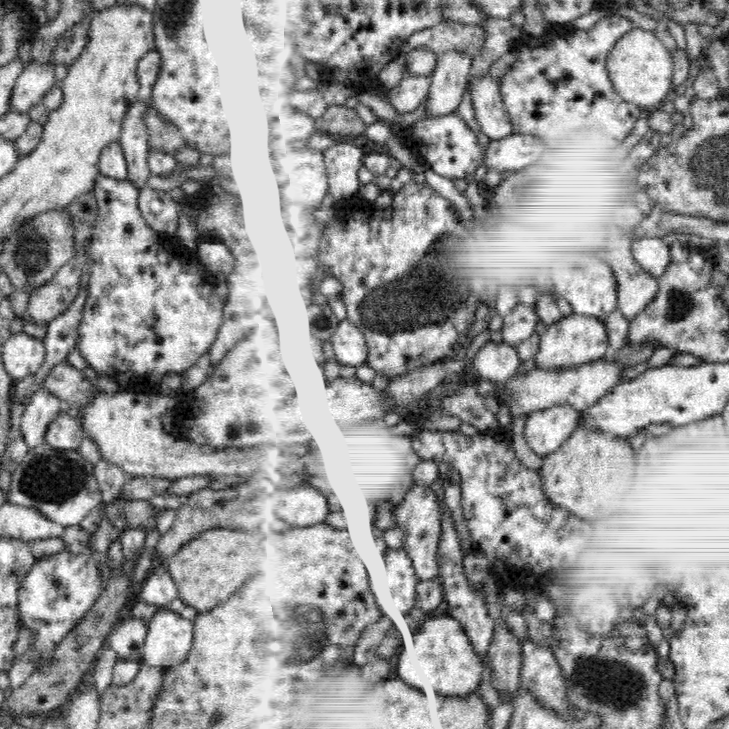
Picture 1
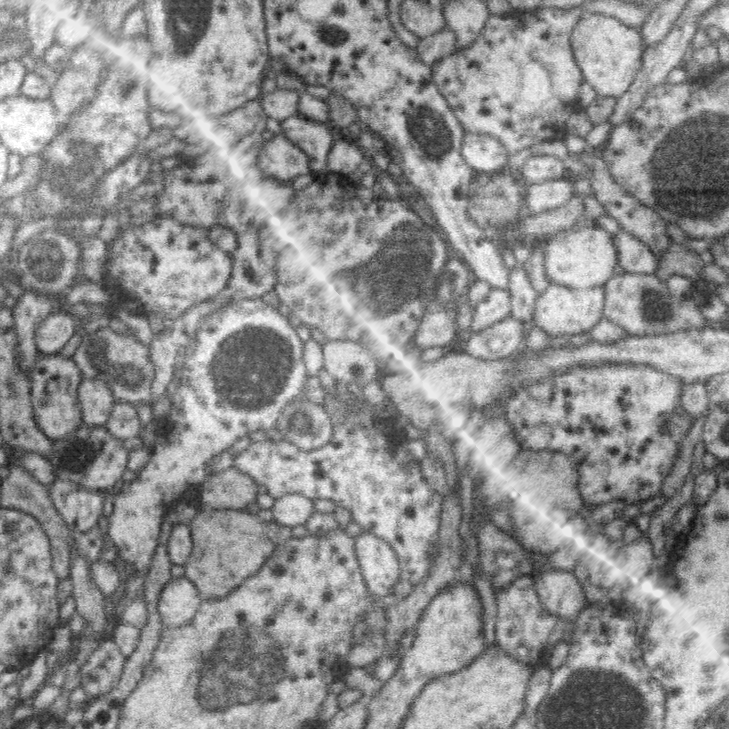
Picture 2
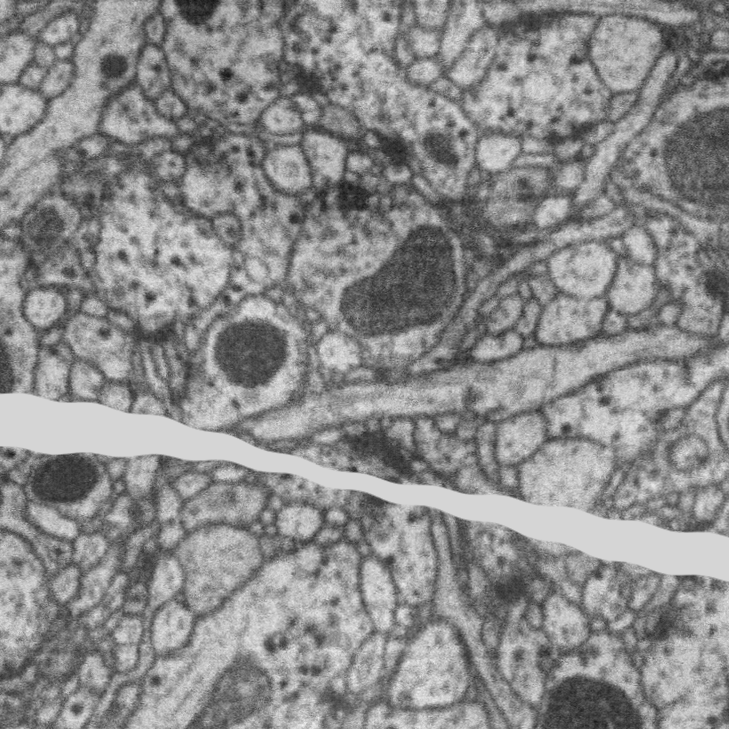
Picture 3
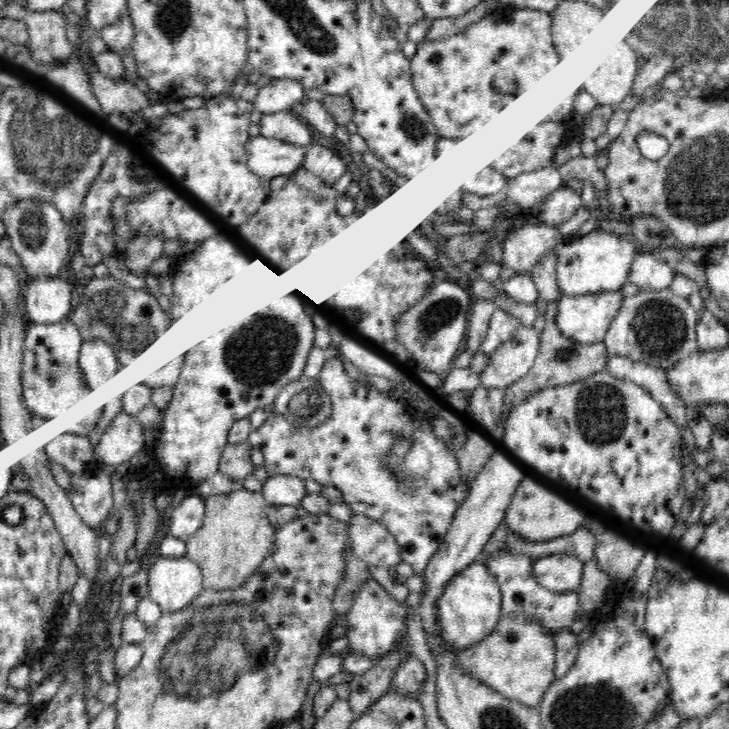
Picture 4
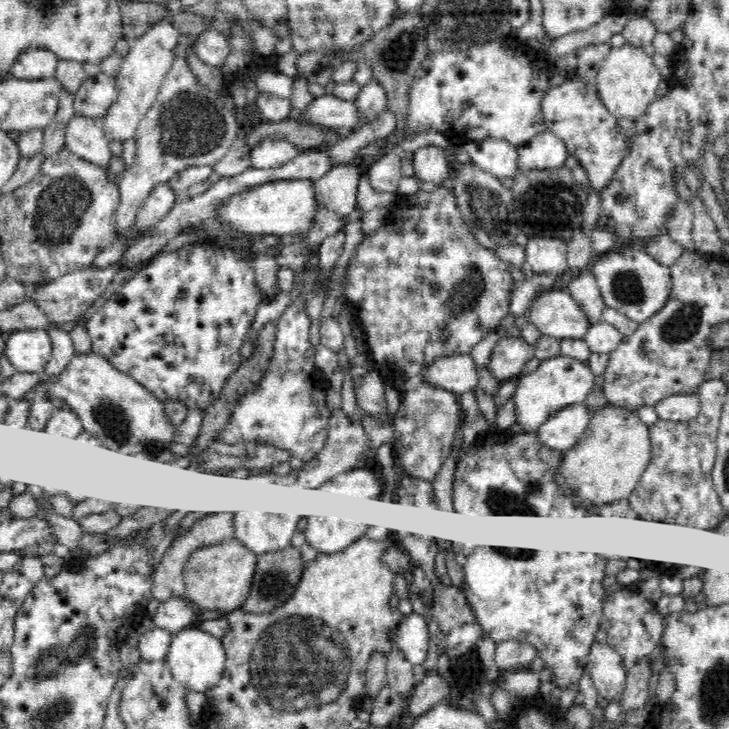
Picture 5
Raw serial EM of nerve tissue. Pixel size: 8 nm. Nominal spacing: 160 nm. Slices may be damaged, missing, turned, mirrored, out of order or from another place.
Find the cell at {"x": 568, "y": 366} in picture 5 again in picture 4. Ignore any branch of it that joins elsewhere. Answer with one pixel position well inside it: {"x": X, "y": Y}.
{"x": 586, "y": 321}

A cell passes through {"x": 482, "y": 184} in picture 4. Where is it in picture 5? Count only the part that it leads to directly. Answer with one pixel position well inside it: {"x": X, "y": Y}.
{"x": 549, "y": 152}

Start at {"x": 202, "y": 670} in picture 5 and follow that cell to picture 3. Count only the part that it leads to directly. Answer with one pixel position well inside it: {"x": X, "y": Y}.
{"x": 172, "y": 626}

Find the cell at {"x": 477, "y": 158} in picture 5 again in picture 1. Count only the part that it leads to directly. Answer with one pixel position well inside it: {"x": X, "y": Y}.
{"x": 493, "y": 120}

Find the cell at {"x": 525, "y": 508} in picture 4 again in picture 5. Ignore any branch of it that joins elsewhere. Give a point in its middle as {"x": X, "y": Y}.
{"x": 606, "y": 465}

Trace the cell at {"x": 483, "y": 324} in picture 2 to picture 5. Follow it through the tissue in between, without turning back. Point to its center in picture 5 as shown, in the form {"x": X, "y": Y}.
{"x": 508, "y": 361}

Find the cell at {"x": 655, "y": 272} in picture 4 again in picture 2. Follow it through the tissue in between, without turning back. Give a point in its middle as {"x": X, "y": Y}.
{"x": 634, "y": 256}

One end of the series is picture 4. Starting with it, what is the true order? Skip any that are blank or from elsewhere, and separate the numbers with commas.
4, 2, 3, 1, 5

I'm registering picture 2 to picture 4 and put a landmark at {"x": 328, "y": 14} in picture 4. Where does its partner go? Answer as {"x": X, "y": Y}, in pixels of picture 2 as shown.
{"x": 335, "y": 4}

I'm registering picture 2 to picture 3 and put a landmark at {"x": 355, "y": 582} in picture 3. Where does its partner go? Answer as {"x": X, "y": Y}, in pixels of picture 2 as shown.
{"x": 365, "y": 571}

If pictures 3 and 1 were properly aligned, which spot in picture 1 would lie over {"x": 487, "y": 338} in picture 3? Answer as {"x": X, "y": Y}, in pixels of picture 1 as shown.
{"x": 495, "y": 335}

